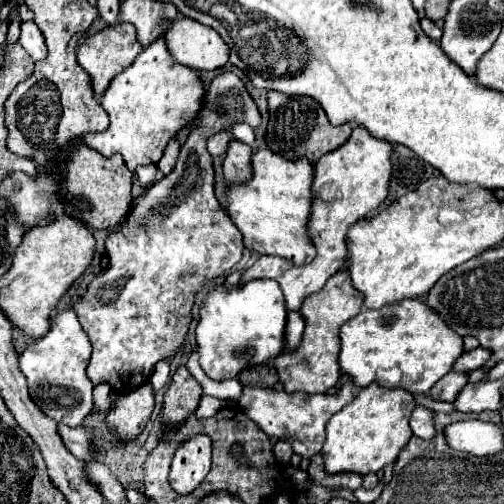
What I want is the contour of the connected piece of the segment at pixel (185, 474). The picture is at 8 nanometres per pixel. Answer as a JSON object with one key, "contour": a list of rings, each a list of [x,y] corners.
{"contour":[[[198,434],[182,442],[172,458],[170,486],[178,494],[190,494],[210,470],[212,440],[206,434]]]}

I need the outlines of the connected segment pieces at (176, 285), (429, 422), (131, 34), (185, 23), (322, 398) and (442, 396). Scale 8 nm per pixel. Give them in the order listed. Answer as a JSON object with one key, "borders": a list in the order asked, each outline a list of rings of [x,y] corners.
{"borders":[[[[224,72],[212,80],[208,92],[204,94],[202,108],[192,122],[196,124],[196,128],[182,144],[176,168],[158,184],[152,184],[152,188],[148,188],[136,200],[136,206],[132,206],[120,230],[108,236],[106,252],[110,266],[104,274],[94,278],[94,282],[88,286],[88,292],[82,296],[82,302],[74,304],[78,320],[82,320],[82,326],[90,334],[90,342],[94,348],[88,366],[88,378],[94,384],[110,382],[112,390],[122,394],[148,380],[154,364],[162,358],[172,358],[184,342],[192,320],[190,310],[194,304],[194,294],[206,280],[228,274],[232,266],[242,258],[242,236],[214,196],[212,156],[206,150],[206,142],[212,134],[228,130],[232,124],[238,122],[250,124],[256,130],[262,122],[262,116],[242,80],[232,72]]],[[[416,406],[412,416],[410,416],[410,426],[414,436],[432,440],[436,436],[436,424],[434,424],[434,410],[426,406]]],[[[116,24],[116,26],[106,26],[104,30],[88,36],[80,48],[78,48],[78,64],[90,74],[92,78],[92,88],[96,94],[102,94],[106,86],[110,84],[110,78],[114,74],[120,74],[126,66],[130,66],[130,60],[136,58],[136,54],[142,52],[142,46],[136,38],[136,30],[130,24]]],[[[186,16],[170,20],[162,38],[166,40],[166,46],[176,62],[180,62],[192,70],[198,70],[198,72],[200,70],[216,70],[216,68],[224,66],[228,62],[228,56],[230,56],[230,48],[220,38],[218,32],[214,32],[210,26],[202,26],[198,20],[192,20]]],[[[348,380],[336,394],[314,394],[314,396],[308,396],[304,392],[288,394],[288,392],[276,392],[274,388],[246,386],[238,404],[246,412],[246,416],[254,420],[268,436],[276,436],[278,440],[290,442],[296,454],[312,458],[322,450],[328,420],[344,406],[348,406],[356,396],[358,396],[358,386],[352,380]]],[[[450,372],[446,374],[446,378],[442,378],[442,382],[438,382],[438,386],[434,386],[434,390],[430,390],[430,396],[434,400],[438,398],[438,400],[454,402],[466,384],[468,384],[466,372]]]]}

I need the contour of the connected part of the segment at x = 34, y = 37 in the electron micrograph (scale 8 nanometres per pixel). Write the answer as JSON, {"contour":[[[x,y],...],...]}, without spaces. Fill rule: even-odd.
{"contour":[[[22,22],[20,44],[34,62],[40,62],[40,60],[44,60],[48,56],[44,34],[40,32],[40,28],[34,22]]]}

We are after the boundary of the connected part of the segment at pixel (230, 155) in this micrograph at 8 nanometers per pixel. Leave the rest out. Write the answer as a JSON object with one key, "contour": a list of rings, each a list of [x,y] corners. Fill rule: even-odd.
{"contour":[[[240,140],[230,142],[230,150],[224,158],[224,180],[226,184],[240,184],[252,178],[252,150]]]}

